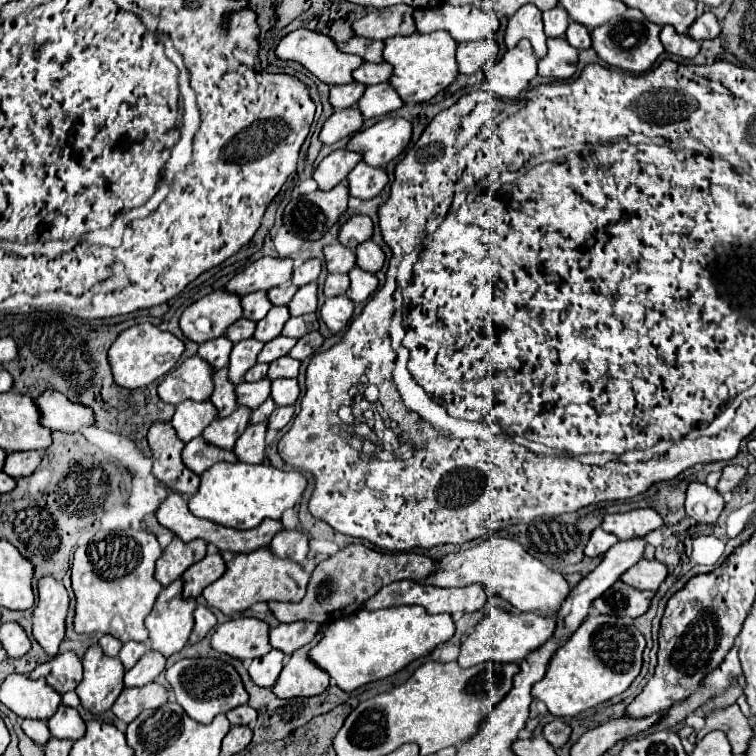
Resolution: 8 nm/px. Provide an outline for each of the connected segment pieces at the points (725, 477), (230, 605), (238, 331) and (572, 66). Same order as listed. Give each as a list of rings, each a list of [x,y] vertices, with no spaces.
[[[733,464],[725,466],[725,468],[723,468],[723,474],[721,474],[721,480],[719,480],[719,484],[717,484],[719,494],[727,494],[727,492],[731,492],[733,488],[737,488],[737,486],[743,482],[745,474],[747,474],[747,468],[743,468],[743,466],[733,466]]]
[[[259,548],[249,554],[237,554],[233,560],[227,562],[225,574],[209,584],[203,590],[207,606],[219,608],[223,614],[231,616],[233,612],[243,612],[255,602],[299,602],[305,596],[309,584],[309,574],[291,560],[281,560],[269,548]]]
[[[239,318],[235,324],[231,324],[231,326],[227,328],[227,334],[225,334],[225,336],[235,344],[235,342],[241,342],[241,340],[251,338],[253,332],[255,332],[255,322],[245,320],[245,318]]]
[[[549,38],[547,48],[547,56],[539,60],[539,76],[569,80],[577,70],[577,50],[565,38]]]

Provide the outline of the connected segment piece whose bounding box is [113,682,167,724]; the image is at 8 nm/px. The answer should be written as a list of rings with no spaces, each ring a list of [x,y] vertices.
[[[155,682],[141,688],[125,688],[113,704],[113,714],[127,724],[133,722],[143,710],[159,708],[167,702],[167,690]]]

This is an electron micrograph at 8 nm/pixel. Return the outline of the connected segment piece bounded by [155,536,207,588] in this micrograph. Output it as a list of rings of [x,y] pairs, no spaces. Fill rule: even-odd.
[[[177,536],[171,540],[171,544],[163,550],[161,558],[157,560],[157,570],[155,578],[157,582],[165,588],[167,584],[175,582],[181,578],[181,574],[199,562],[205,556],[207,544],[203,540],[193,540],[193,542],[183,542]]]

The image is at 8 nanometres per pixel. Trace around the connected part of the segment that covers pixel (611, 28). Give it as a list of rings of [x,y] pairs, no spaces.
[[[627,8],[627,12],[623,12],[619,18],[613,18],[611,22],[591,32],[593,50],[599,54],[601,60],[605,60],[613,68],[619,68],[625,72],[645,72],[655,64],[655,60],[663,52],[659,32],[661,32],[661,26],[647,20],[641,10]]]

